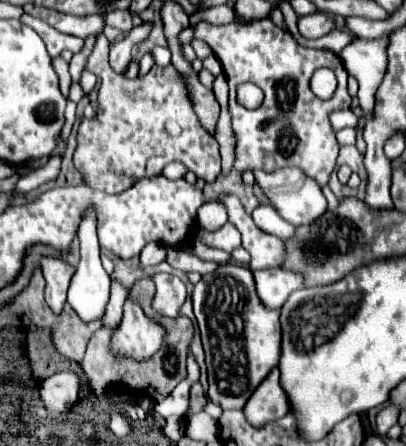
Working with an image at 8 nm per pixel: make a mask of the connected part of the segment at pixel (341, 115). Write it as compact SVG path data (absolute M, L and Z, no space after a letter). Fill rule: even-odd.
M351 109L336 110L336 112L332 112L332 114L330 114L330 118L328 118L328 120L330 120L333 130L338 132L339 130L342 130L344 126L354 128L354 126L356 126L356 122L358 122L358 116L356 116L356 114L352 114Z

